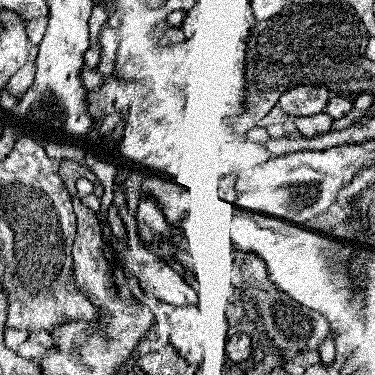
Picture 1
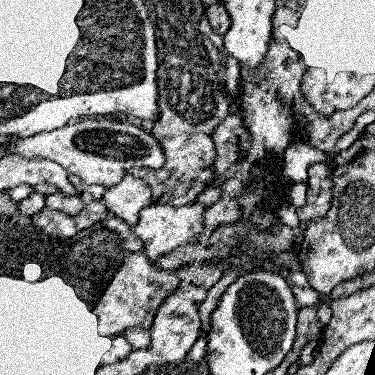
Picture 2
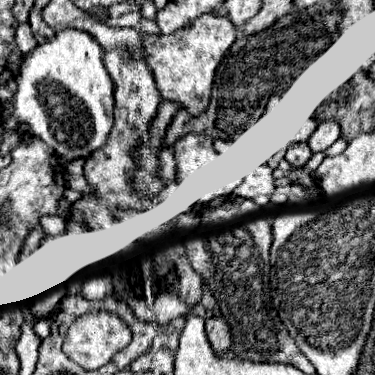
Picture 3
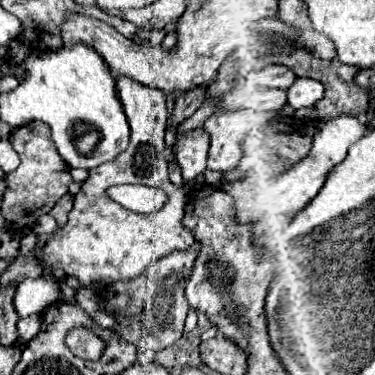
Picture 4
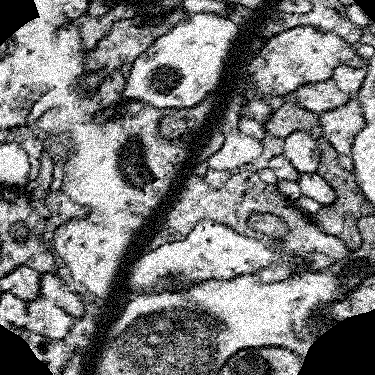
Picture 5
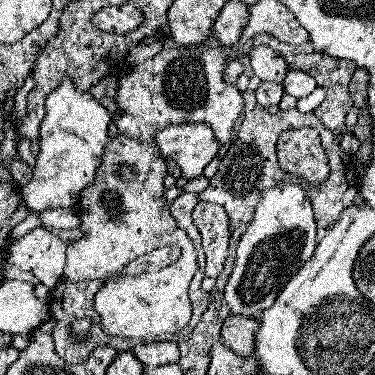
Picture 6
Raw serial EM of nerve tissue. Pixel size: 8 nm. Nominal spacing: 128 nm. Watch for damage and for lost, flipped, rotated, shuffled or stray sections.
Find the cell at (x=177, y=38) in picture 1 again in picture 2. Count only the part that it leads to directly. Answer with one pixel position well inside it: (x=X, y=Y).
(x=137, y=338)

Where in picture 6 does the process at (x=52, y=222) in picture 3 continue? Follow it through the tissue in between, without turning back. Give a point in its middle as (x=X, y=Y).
(x=42, y=253)

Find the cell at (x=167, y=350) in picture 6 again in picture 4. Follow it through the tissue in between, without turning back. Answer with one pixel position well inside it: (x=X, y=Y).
(x=155, y=374)

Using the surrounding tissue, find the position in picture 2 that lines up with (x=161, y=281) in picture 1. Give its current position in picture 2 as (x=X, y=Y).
(x=251, y=108)

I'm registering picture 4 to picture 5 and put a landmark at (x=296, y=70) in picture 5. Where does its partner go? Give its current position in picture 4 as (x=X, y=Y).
(x=213, y=23)

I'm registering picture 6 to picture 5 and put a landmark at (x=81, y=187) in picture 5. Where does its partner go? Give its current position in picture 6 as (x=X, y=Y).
(x=85, y=271)

